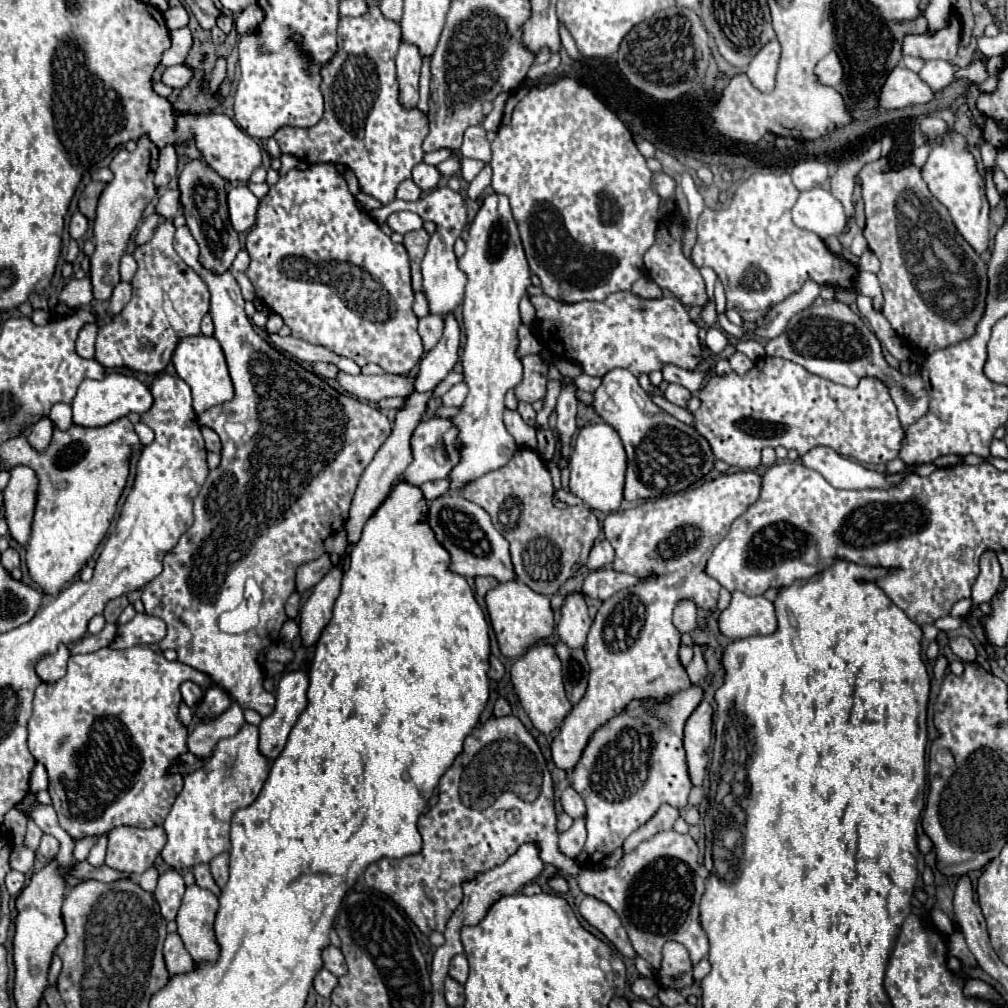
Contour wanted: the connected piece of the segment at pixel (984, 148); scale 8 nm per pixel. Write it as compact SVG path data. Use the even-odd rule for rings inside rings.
M984 142L984 144L981 144L979 150L983 162L983 167L986 168L986 170L990 170L992 166L996 166L995 161L998 150L993 145L990 145L989 142Z

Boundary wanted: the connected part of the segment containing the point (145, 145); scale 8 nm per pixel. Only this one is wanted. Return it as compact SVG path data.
M146 138L138 140L138 146L134 152L120 150L110 162L114 180L108 182L108 186L104 188L98 200L98 212L94 222L96 250L90 258L90 280L92 280L92 292L96 300L110 300L114 286L120 282L120 270L118 270L120 258L128 248L128 240L136 224L140 222L144 208L156 194L156 186L152 182L156 164L158 164L158 148Z

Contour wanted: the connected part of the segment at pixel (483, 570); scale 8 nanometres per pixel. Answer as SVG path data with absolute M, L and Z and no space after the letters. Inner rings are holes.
M460 492L454 494L442 494L440 498L430 502L430 514L428 514L430 526L438 538L438 542L450 552L452 564L450 570L466 576L492 576L498 582L510 582L516 580L514 566L510 562L510 550L506 538L492 526L490 514L482 510L478 504L468 502L460 496Z

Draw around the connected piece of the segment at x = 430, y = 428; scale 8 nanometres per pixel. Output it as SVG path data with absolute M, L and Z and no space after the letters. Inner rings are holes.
M428 418L418 424L418 428L412 434L412 454L414 460L404 472L404 480L410 484L424 484L430 480L440 480L450 474L450 470L458 464L462 444L458 442L458 428L450 422L450 418Z

